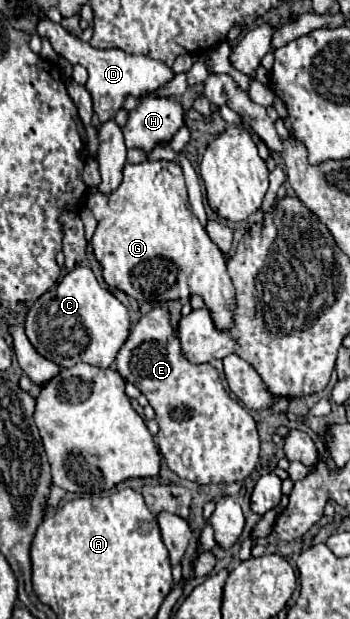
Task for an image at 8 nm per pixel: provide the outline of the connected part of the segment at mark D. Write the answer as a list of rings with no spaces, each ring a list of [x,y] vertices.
[[[40,19],[38,35],[48,37],[52,47],[56,49],[56,53],[66,57],[70,63],[80,63],[82,67],[86,67],[90,79],[84,87],[90,91],[90,95],[94,99],[94,111],[98,113],[100,123],[106,123],[108,119],[112,119],[118,113],[118,109],[122,107],[126,97],[130,97],[130,95],[132,97],[152,95],[158,89],[166,87],[176,75],[170,65],[166,65],[162,61],[156,61],[156,59],[150,59],[150,57],[138,57],[138,55],[130,55],[130,53],[118,51],[118,49],[114,49],[114,51],[92,49],[90,43],[80,41],[78,37],[66,33],[62,25],[56,25],[48,19]]]

